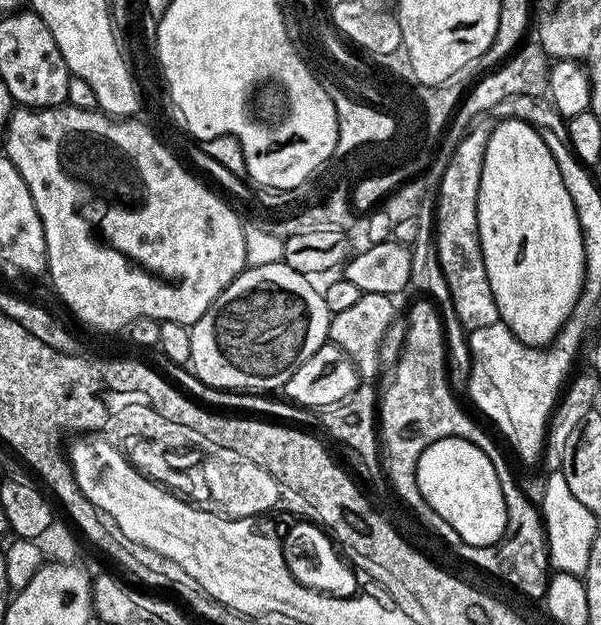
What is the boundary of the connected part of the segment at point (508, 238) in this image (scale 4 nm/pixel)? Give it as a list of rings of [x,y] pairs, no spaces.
[[[507,117],[497,120],[491,126],[491,133],[486,143],[485,157],[482,159],[481,183],[477,193],[478,235],[482,247],[482,259],[486,263],[486,275],[490,279],[490,291],[494,291],[494,303],[500,312],[500,320],[519,341],[533,347],[547,347],[558,335],[558,331],[572,315],[578,303],[578,295],[584,286],[584,232],[580,230],[578,215],[574,211],[574,203],[570,199],[570,191],[566,191],[566,183],[562,183],[562,171],[558,171],[558,163],[554,163],[554,155],[550,155],[550,147],[542,139],[539,128],[530,122],[518,118]]]

